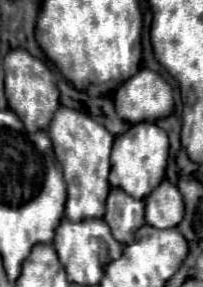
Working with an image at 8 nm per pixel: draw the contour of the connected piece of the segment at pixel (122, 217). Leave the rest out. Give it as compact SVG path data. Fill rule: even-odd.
M113 188L107 198L107 212L105 222L109 224L113 236L121 244L133 244L137 230L145 224L143 216L143 202L133 200L121 188Z

